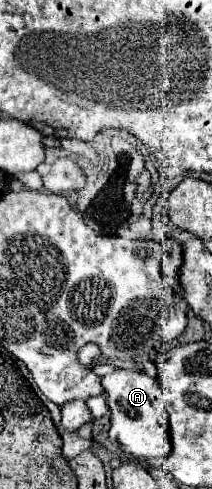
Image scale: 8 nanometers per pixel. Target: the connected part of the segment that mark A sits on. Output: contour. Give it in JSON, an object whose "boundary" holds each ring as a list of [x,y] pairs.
{"boundary":[[[116,369],[110,375],[102,377],[102,387],[106,393],[106,403],[110,407],[110,441],[116,441],[124,451],[132,451],[134,457],[166,457],[170,453],[170,427],[168,427],[168,413],[160,405],[162,387],[158,379],[148,377],[144,371],[126,371]]]}

